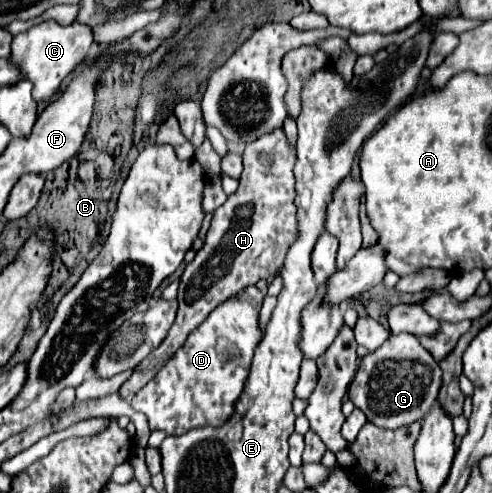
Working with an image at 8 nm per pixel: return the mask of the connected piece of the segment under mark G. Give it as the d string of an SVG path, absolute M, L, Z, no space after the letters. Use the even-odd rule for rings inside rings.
M409 333L391 335L377 351L365 355L349 385L349 399L365 413L369 423L395 429L419 421L435 403L441 387L441 369L431 353Z

